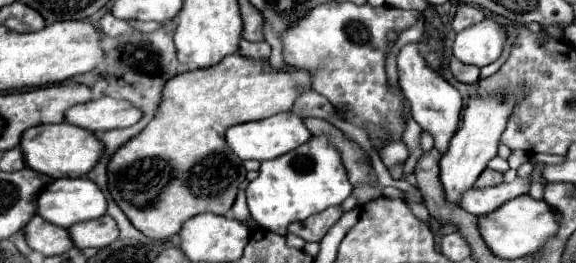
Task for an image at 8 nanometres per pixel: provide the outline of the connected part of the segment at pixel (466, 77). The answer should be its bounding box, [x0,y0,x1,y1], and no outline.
[448,56,480,84]

